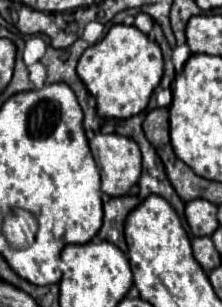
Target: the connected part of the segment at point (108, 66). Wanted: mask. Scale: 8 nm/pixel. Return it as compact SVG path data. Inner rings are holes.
M114 24L108 34L88 46L78 60L78 78L96 98L98 116L102 118L130 118L146 110L154 88L164 74L164 60L160 46L142 34L136 26Z

